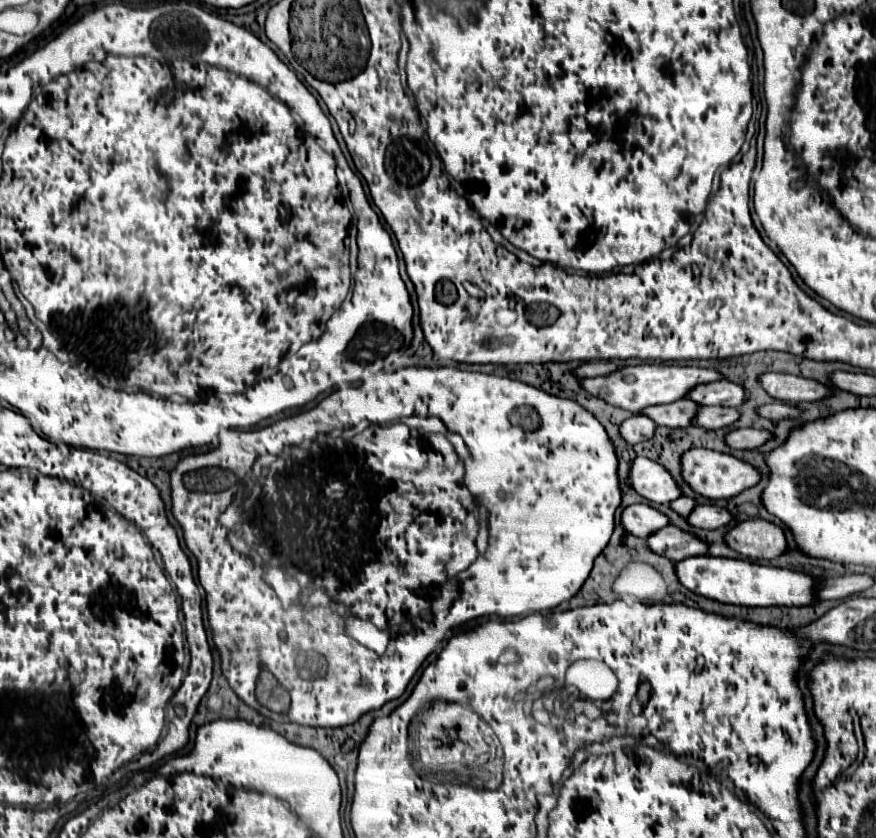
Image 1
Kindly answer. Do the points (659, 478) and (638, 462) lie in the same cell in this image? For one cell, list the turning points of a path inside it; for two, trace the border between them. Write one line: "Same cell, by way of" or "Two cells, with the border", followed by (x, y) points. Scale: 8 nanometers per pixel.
Same cell, by way of (649, 470)

